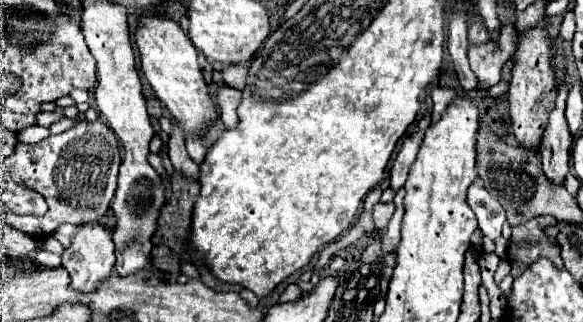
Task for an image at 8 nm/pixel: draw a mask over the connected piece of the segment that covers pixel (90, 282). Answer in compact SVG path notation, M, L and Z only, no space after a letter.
M99 223L83 225L79 229L79 233L73 237L71 247L63 251L63 267L71 275L69 287L73 287L73 291L81 291L81 293L95 291L97 283L105 281L111 275L113 263L115 263L115 243L111 239L111 233L105 231Z

